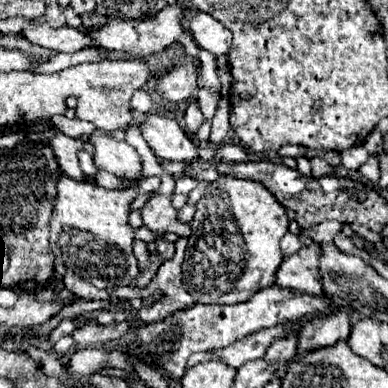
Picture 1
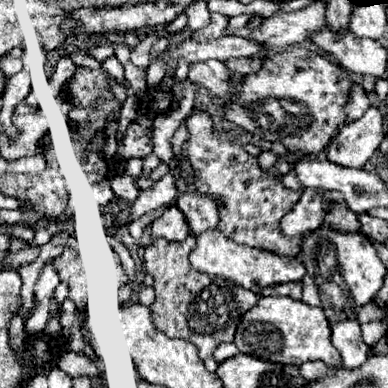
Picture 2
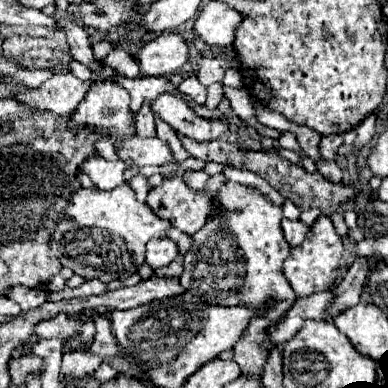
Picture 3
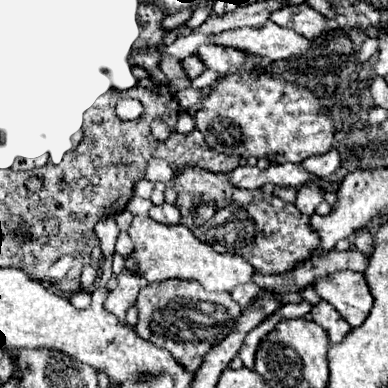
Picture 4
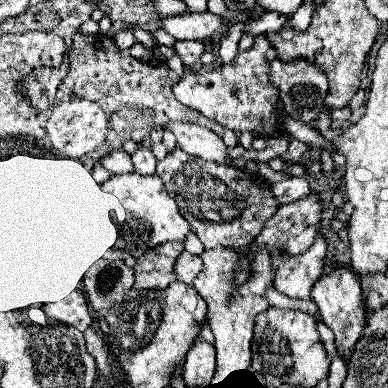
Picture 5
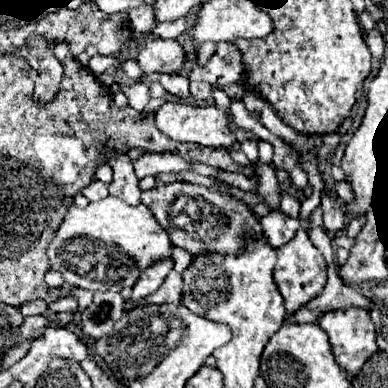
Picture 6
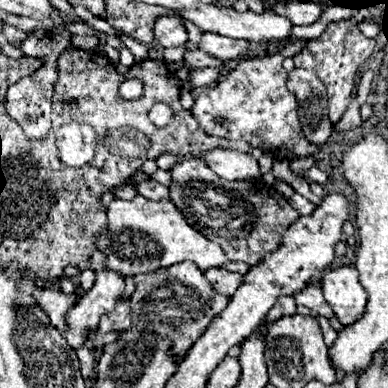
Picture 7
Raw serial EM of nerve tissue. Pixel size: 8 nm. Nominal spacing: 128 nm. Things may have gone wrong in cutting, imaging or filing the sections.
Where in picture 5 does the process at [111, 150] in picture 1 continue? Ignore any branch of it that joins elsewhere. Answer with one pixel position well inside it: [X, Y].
[194, 140]

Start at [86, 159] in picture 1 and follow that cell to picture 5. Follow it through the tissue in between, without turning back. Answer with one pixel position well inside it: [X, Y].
[119, 162]

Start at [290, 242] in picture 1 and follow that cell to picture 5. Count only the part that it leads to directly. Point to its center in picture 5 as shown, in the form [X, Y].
[291, 190]

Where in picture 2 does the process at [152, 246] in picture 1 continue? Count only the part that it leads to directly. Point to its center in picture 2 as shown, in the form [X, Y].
[186, 304]

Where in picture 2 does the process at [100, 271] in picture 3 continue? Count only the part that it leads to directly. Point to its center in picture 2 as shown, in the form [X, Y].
[213, 254]

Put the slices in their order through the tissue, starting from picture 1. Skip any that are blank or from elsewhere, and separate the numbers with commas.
1, 3, 6, 5, 7, 4, 2

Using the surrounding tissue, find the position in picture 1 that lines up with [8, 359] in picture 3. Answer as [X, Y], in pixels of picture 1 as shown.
[5, 371]

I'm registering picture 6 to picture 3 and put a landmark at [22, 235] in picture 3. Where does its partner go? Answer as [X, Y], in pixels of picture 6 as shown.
[8, 247]

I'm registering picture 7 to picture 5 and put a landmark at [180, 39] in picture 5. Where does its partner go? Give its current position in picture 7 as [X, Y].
[183, 57]

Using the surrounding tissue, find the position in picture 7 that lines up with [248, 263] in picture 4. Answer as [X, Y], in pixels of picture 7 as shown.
[243, 252]

